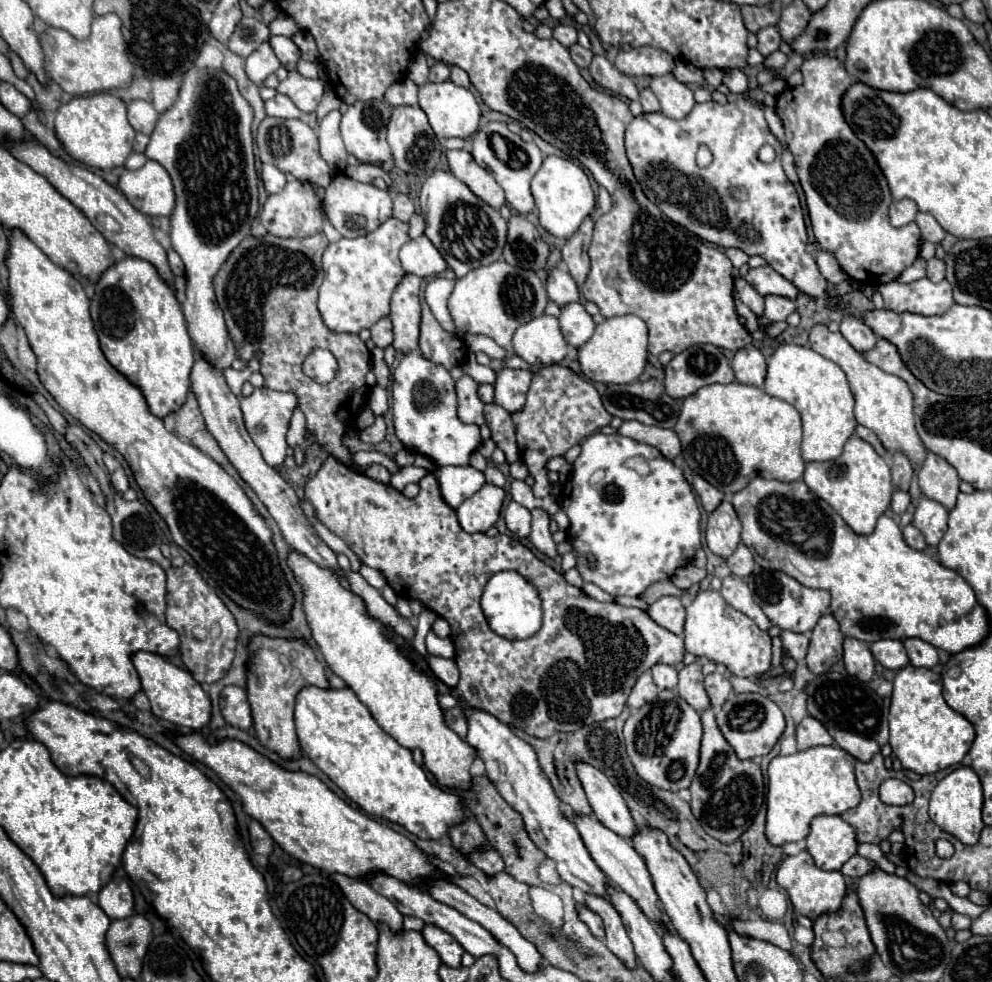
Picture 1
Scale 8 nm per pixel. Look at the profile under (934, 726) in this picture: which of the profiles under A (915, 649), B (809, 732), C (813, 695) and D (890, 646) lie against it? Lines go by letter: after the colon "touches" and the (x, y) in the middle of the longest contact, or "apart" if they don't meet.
A: touches (922, 666)
B: apart
C: touches (887, 724)
D: touches (902, 667)

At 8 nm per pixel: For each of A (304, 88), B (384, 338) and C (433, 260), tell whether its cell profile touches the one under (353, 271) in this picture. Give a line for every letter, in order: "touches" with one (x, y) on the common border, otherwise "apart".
A: apart
B: touches (379, 320)
C: touches (400, 260)

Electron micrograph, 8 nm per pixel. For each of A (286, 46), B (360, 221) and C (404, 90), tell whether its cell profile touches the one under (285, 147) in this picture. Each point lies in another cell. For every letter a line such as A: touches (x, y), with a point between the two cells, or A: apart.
A: apart
B: touches (330, 182)
C: apart

